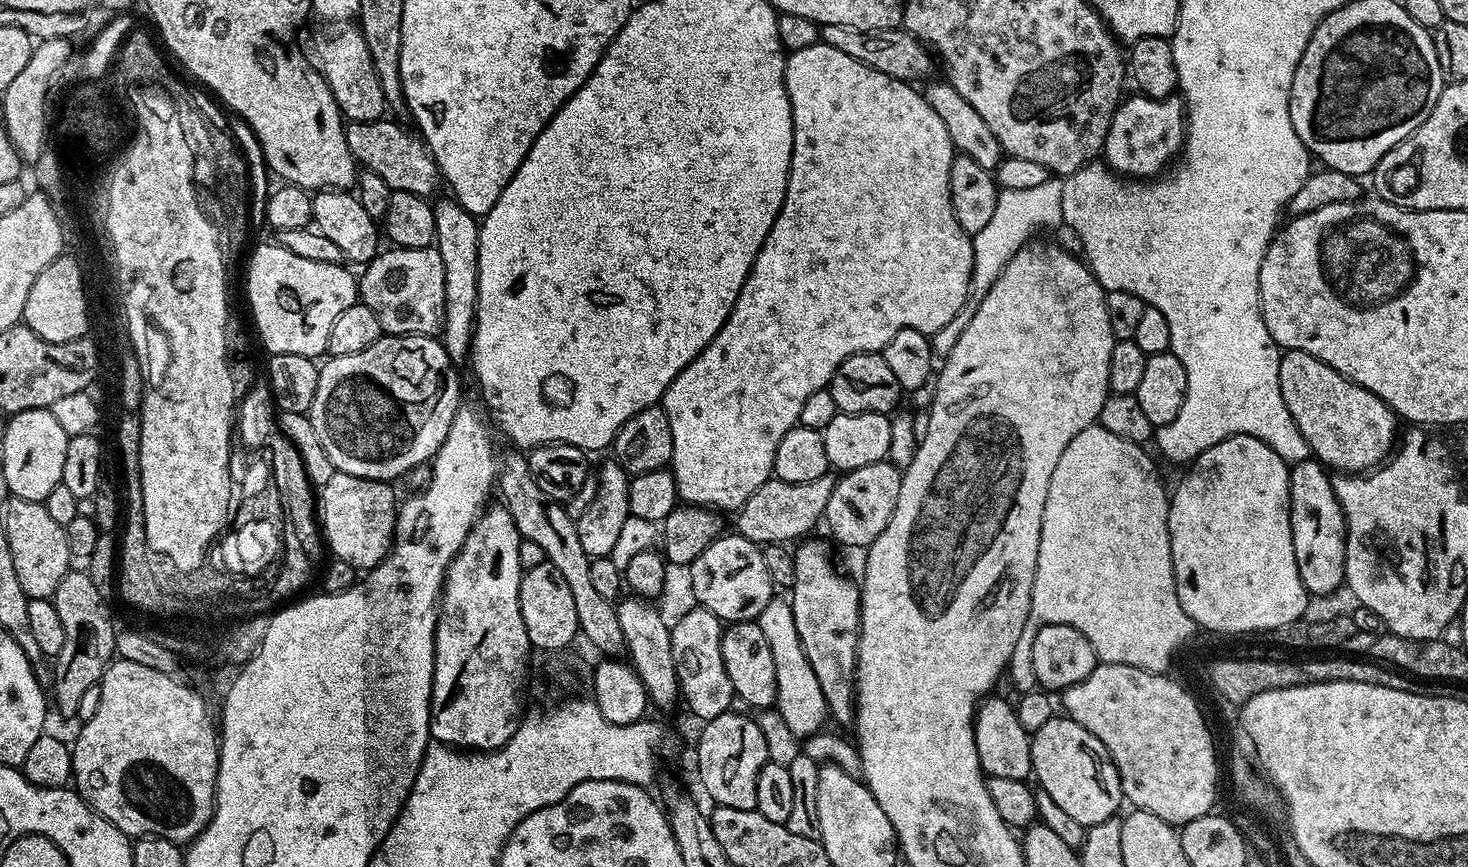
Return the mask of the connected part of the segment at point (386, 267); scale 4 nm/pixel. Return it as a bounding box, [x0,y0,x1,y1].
[358,247,446,336]

